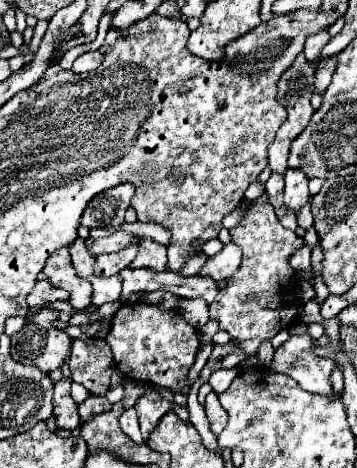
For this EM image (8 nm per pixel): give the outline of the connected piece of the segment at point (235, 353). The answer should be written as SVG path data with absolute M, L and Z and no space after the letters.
M228 343L228 345L214 345L208 363L204 365L204 369L200 371L200 379L204 383L208 383L210 373L218 371L218 369L234 369L236 365L240 365L246 359L246 355L242 353L242 349L236 343Z

